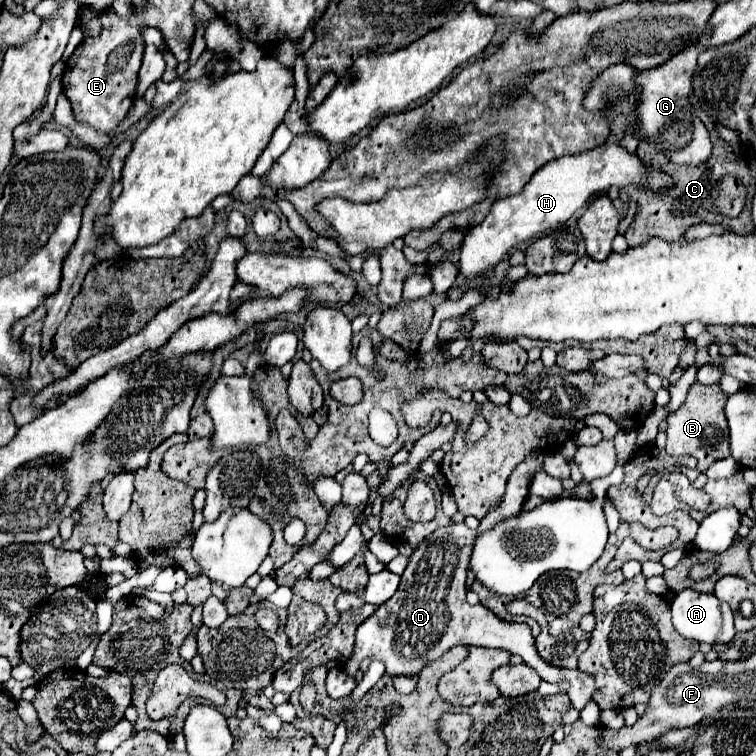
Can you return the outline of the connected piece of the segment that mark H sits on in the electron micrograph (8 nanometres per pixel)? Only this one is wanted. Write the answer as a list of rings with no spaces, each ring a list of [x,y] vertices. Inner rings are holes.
[[[609,142],[603,148],[581,152],[577,156],[551,160],[531,176],[531,180],[519,194],[497,196],[489,216],[465,234],[465,250],[461,250],[459,276],[467,282],[483,276],[491,268],[495,268],[511,248],[517,248],[521,242],[531,240],[543,232],[559,228],[591,198],[609,190],[611,186],[625,188],[629,184],[639,184],[643,188],[663,192],[671,186],[671,176],[665,176],[659,170],[645,168],[635,154],[627,154],[625,148],[615,142]]]

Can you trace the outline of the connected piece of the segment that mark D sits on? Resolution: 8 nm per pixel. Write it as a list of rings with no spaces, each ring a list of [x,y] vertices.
[[[543,452],[527,454],[527,458],[513,470],[507,492],[499,506],[491,508],[491,512],[483,518],[481,526],[477,530],[469,530],[465,524],[449,524],[445,528],[437,528],[431,536],[427,536],[411,554],[411,560],[401,576],[399,592],[387,600],[387,604],[381,604],[359,628],[355,636],[355,648],[351,654],[351,660],[347,662],[347,672],[357,672],[357,666],[363,658],[381,660],[385,664],[387,676],[417,676],[423,666],[427,666],[431,660],[437,660],[445,650],[449,650],[455,644],[473,644],[483,648],[497,648],[507,650],[511,654],[517,654],[523,658],[523,662],[539,672],[539,676],[545,682],[561,684],[567,682],[569,690],[567,696],[571,704],[577,710],[583,710],[593,692],[595,692],[595,680],[583,670],[569,670],[569,668],[555,668],[553,664],[547,664],[537,654],[535,638],[531,636],[531,628],[523,622],[507,622],[497,618],[489,608],[477,604],[471,606],[465,600],[465,578],[471,562],[471,546],[475,544],[475,536],[483,532],[485,528],[491,528],[491,524],[497,524],[499,520],[515,516],[527,494],[531,478],[537,470],[543,466]]]

